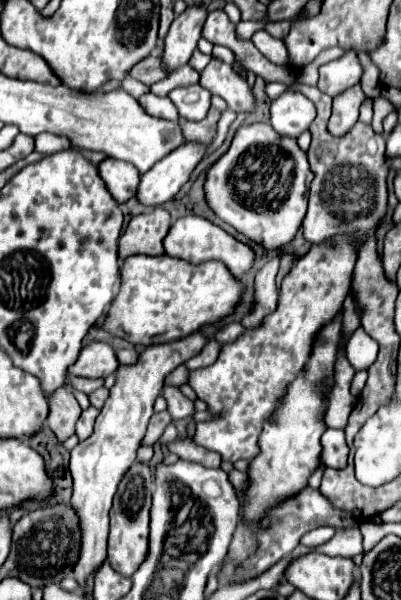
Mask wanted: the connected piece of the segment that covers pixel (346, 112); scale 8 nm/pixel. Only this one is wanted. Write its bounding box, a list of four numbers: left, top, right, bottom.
[328,85,365,138]

